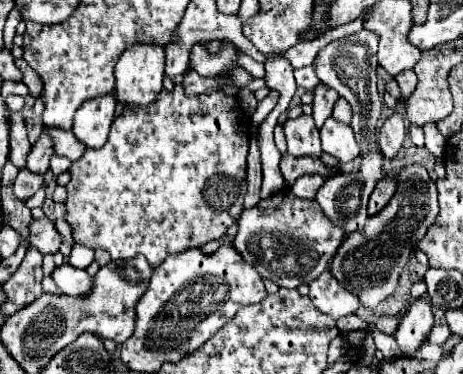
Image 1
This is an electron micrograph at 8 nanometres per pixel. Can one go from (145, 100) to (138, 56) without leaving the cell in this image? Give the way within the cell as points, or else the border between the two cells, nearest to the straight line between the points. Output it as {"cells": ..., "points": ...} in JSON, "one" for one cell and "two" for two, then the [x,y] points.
{"cells":"one","points":[[143,100],[127,85]]}

